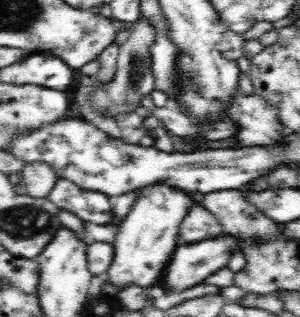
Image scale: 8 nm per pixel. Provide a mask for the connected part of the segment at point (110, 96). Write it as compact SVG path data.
M139 19L134 23L134 28L125 43L119 46L119 55L116 63L116 74L111 82L104 85L103 89L91 89L92 104L97 111L108 111L110 115L134 111L135 105L139 105L141 97L155 90L153 84L153 72L149 66L149 50L147 47L153 43L155 32L147 24L147 21Z

